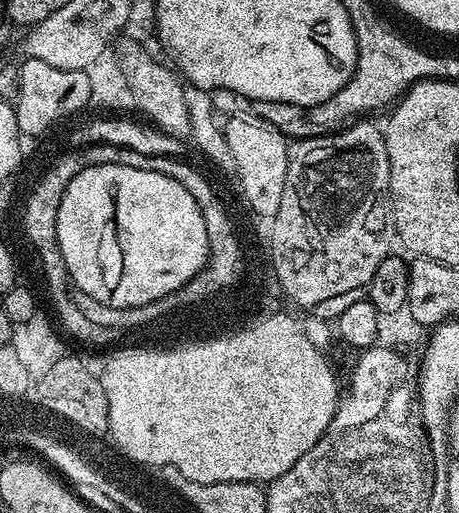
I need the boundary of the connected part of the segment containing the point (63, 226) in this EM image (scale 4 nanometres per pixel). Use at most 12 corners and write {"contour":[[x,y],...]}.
{"contour":[[91,166],[59,202],[72,287],[141,307],[209,260],[195,198]]}

